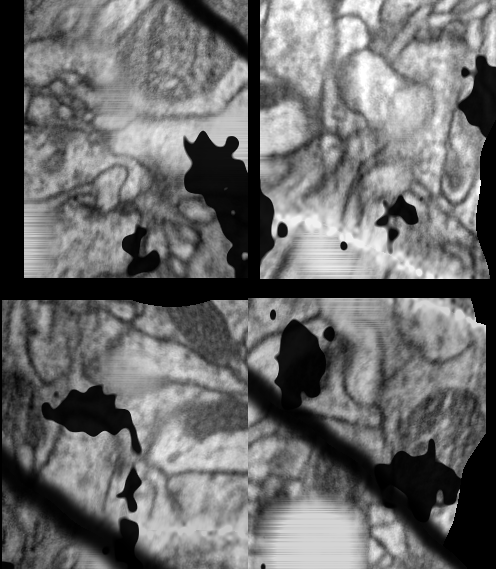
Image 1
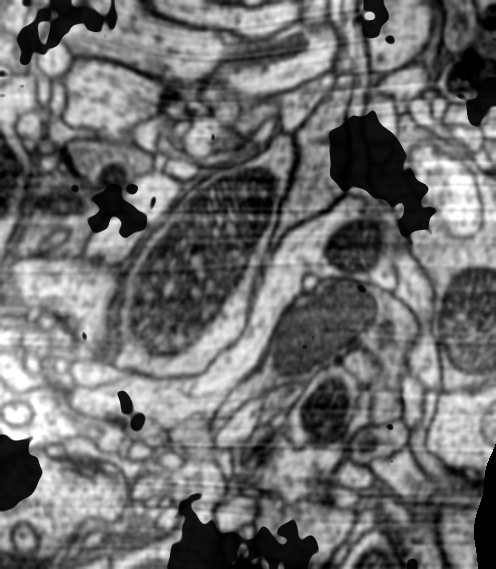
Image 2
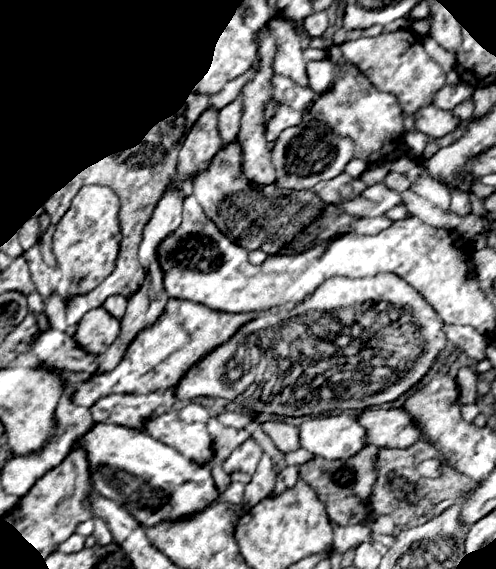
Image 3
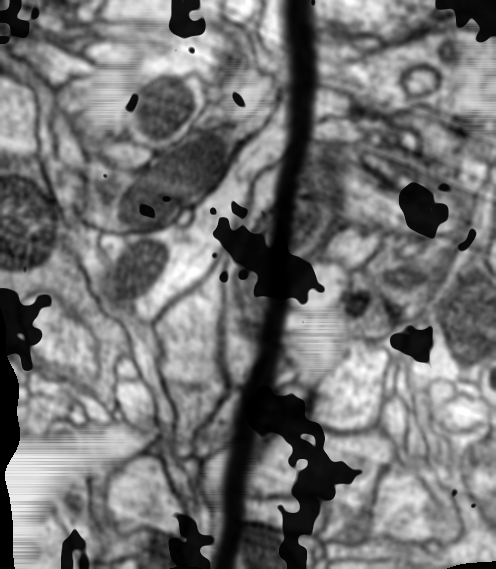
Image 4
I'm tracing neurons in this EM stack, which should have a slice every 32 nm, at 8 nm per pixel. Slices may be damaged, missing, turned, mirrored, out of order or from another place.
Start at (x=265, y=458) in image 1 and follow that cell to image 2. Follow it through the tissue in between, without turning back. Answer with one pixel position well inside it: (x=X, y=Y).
(x=239, y=428)

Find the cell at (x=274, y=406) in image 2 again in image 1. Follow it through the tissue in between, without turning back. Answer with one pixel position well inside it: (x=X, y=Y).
(x=297, y=452)

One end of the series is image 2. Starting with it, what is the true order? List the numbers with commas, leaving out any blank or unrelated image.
2, 4, 3, 1

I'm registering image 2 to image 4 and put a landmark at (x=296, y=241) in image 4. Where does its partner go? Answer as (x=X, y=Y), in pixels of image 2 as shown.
(x=160, y=246)

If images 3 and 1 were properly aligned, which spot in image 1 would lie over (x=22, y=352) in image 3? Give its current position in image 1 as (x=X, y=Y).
(x=423, y=150)

